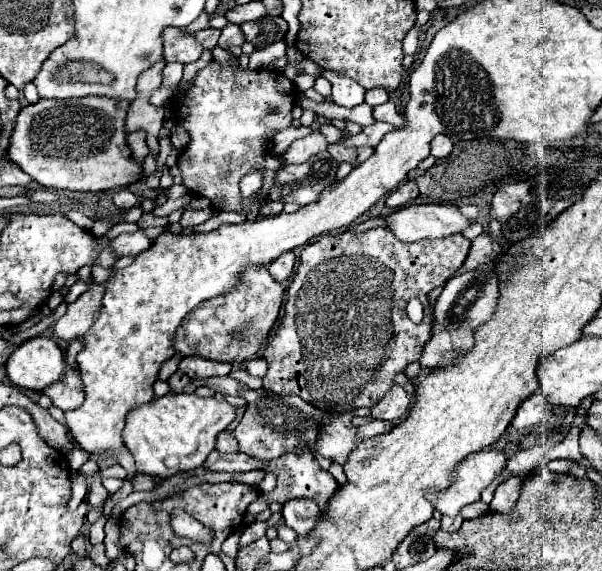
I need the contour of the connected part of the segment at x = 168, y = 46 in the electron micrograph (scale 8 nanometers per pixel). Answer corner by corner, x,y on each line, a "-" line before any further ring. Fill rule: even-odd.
166,28
164,30
164,60
166,62
196,62
202,54
202,44
196,42
194,36
188,36
182,28

